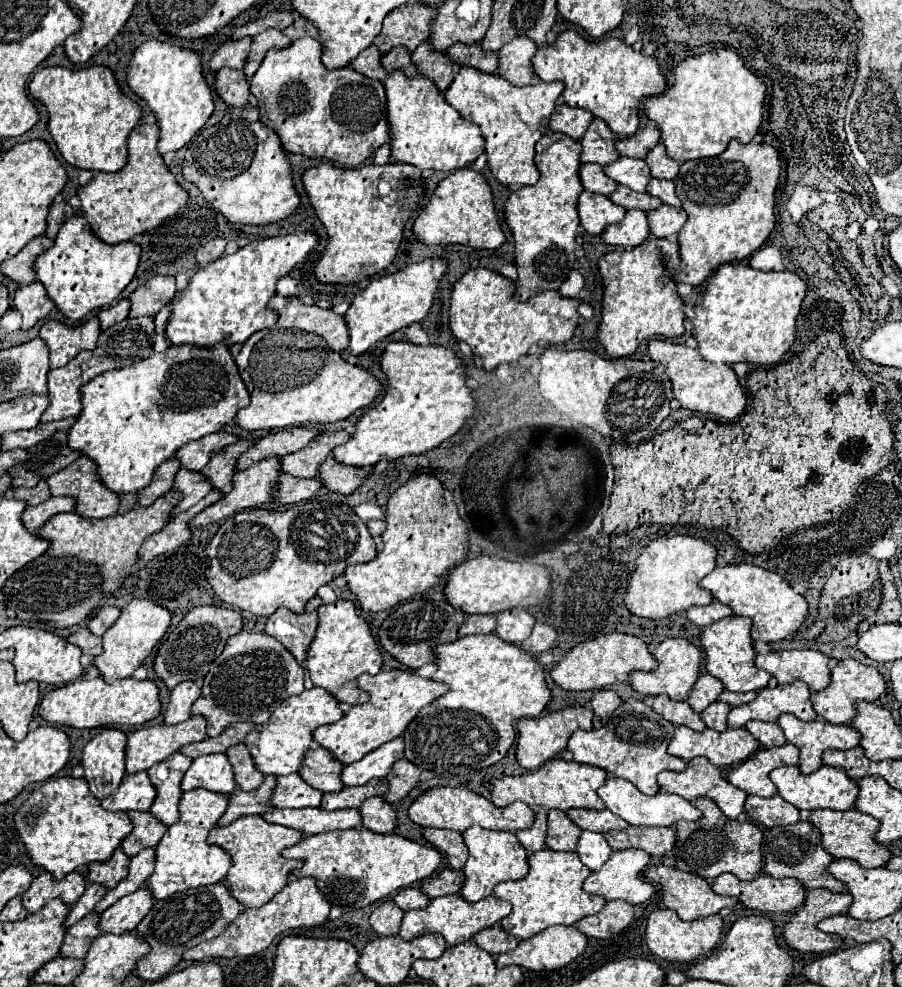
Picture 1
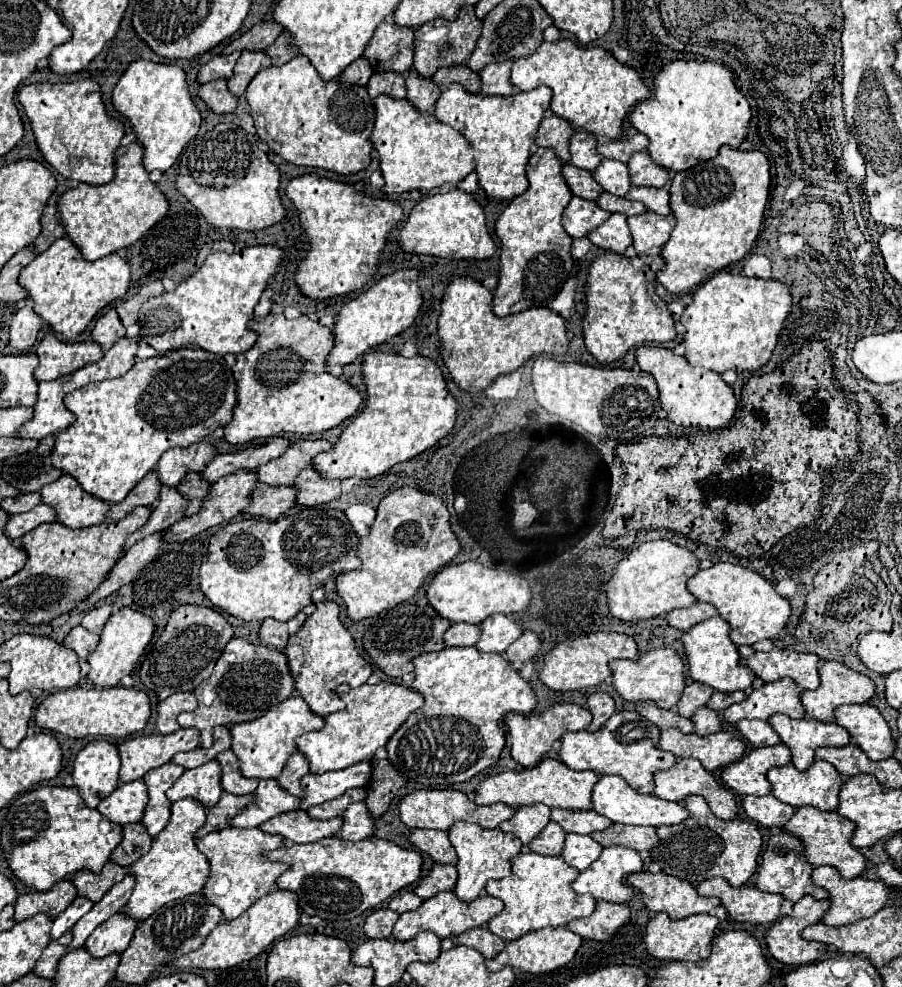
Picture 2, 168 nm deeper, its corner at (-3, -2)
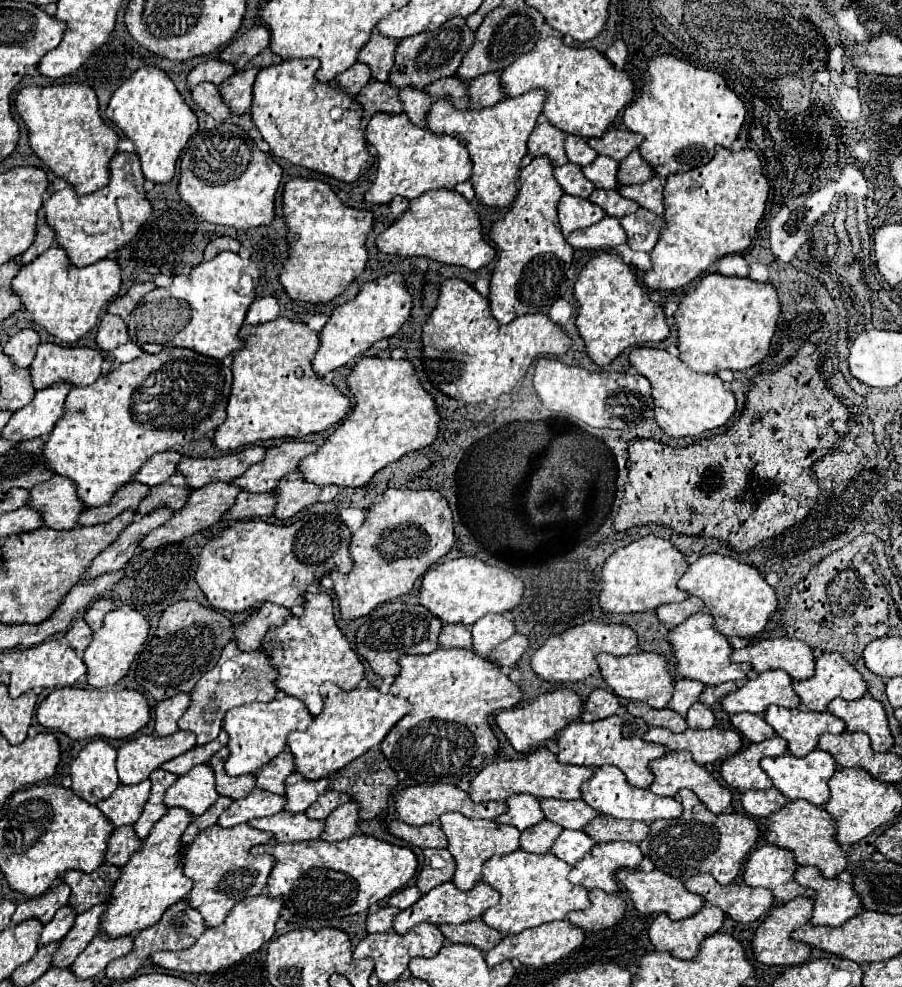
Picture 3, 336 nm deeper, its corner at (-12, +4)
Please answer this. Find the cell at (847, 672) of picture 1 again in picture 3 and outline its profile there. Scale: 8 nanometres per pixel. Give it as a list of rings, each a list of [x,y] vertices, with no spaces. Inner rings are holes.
[[[822,652],[816,658],[814,676],[794,682],[794,692],[808,710],[826,710],[832,698],[858,700],[866,694],[866,682],[860,672],[838,652]]]

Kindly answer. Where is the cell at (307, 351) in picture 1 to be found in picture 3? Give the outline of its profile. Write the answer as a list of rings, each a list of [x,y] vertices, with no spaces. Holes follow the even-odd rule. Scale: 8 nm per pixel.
[[[276,318],[260,326],[242,326],[238,336],[244,346],[234,354],[234,380],[228,396],[226,420],[216,428],[216,434],[212,438],[212,446],[216,450],[236,450],[270,438],[302,438],[306,434],[322,432],[346,416],[346,412],[350,410],[348,396],[340,394],[332,384],[322,384],[310,366],[318,348],[318,334],[312,332],[306,324],[290,322],[288,318]]]

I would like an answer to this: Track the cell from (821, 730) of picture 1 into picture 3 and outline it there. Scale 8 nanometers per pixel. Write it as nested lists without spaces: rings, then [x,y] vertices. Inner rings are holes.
[[[768,706],[764,720],[780,738],[788,742],[788,750],[794,756],[806,756],[810,750],[814,750],[822,734],[842,734],[846,730],[842,720],[830,712],[812,712],[800,708],[790,710],[782,706]]]

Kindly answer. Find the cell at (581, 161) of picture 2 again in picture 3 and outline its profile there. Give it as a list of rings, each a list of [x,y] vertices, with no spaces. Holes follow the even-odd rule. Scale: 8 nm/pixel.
[[[566,136],[564,150],[566,150],[568,162],[578,164],[578,166],[586,166],[586,164],[594,162],[594,158],[598,156],[598,154],[586,144],[586,140],[580,138],[580,136]]]

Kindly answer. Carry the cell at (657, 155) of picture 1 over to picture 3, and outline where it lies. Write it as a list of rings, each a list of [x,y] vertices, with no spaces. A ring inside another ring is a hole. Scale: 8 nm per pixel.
[[[638,150],[630,152],[628,158],[624,158],[618,164],[618,184],[626,186],[626,184],[640,184],[646,182],[654,176],[654,172],[650,172],[650,166],[646,166],[646,162],[638,156]]]

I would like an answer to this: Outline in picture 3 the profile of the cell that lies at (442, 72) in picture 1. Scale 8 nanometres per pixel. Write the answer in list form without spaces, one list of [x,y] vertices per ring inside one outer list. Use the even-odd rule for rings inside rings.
[[[402,88],[402,92],[398,94],[400,102],[402,102],[402,112],[410,118],[410,122],[414,126],[424,126],[424,118],[426,112],[430,110],[432,100],[426,96],[426,92],[410,92],[410,88]]]

